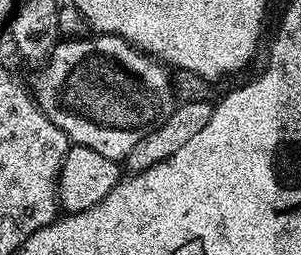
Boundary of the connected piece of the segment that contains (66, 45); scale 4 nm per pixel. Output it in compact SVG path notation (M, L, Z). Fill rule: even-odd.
M113 33L59 40L39 69L42 70L34 77L32 96L42 113L48 115L48 119L52 119L52 123L56 123L56 127L60 127L73 144L92 147L92 151L100 151L100 155L116 162L125 159L128 151L132 151L132 147L136 147L136 143L140 143L150 129L164 123L176 104L174 85L170 82L171 70Z

